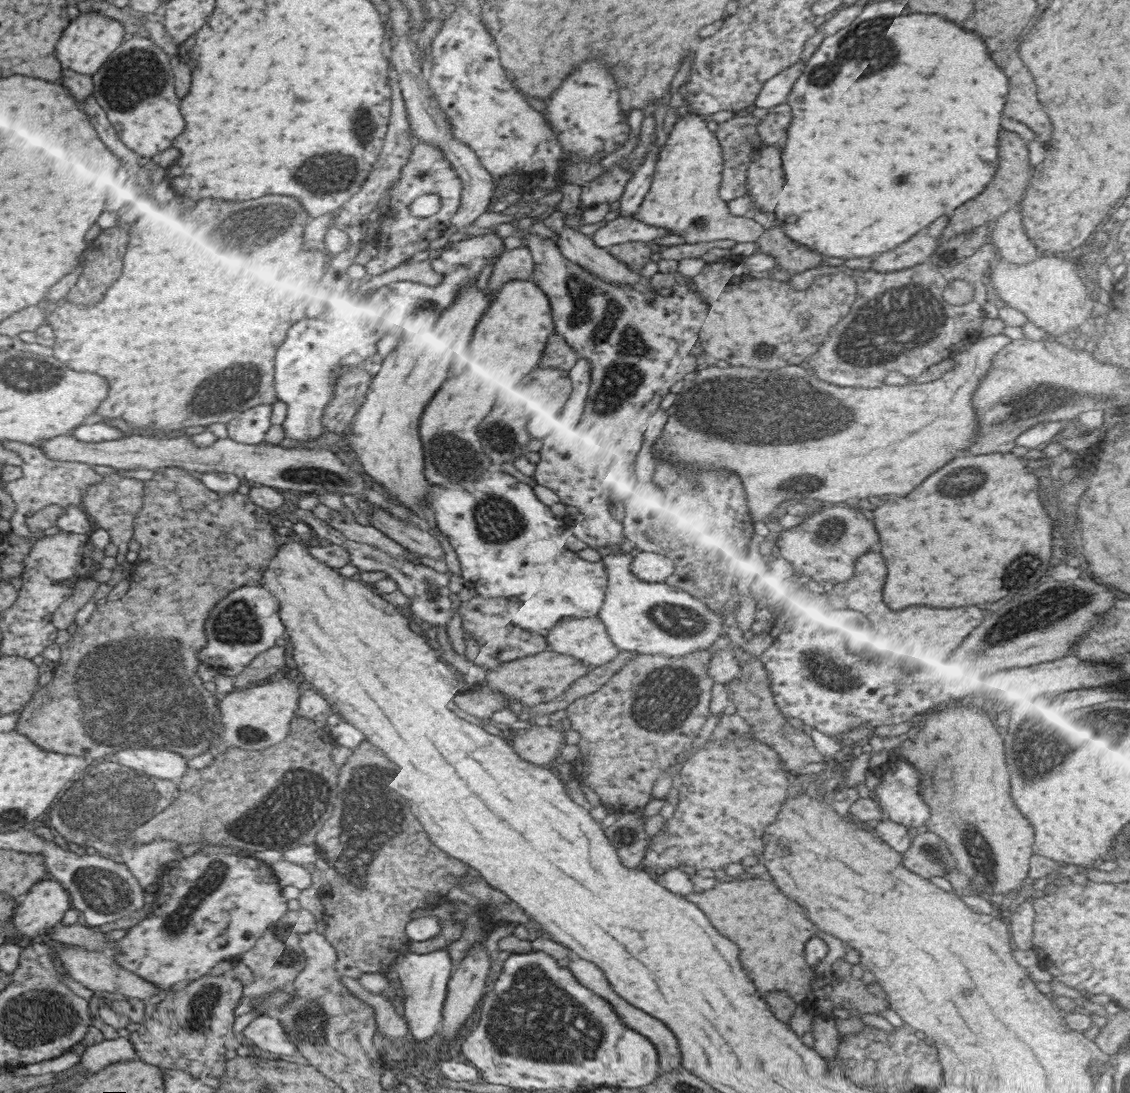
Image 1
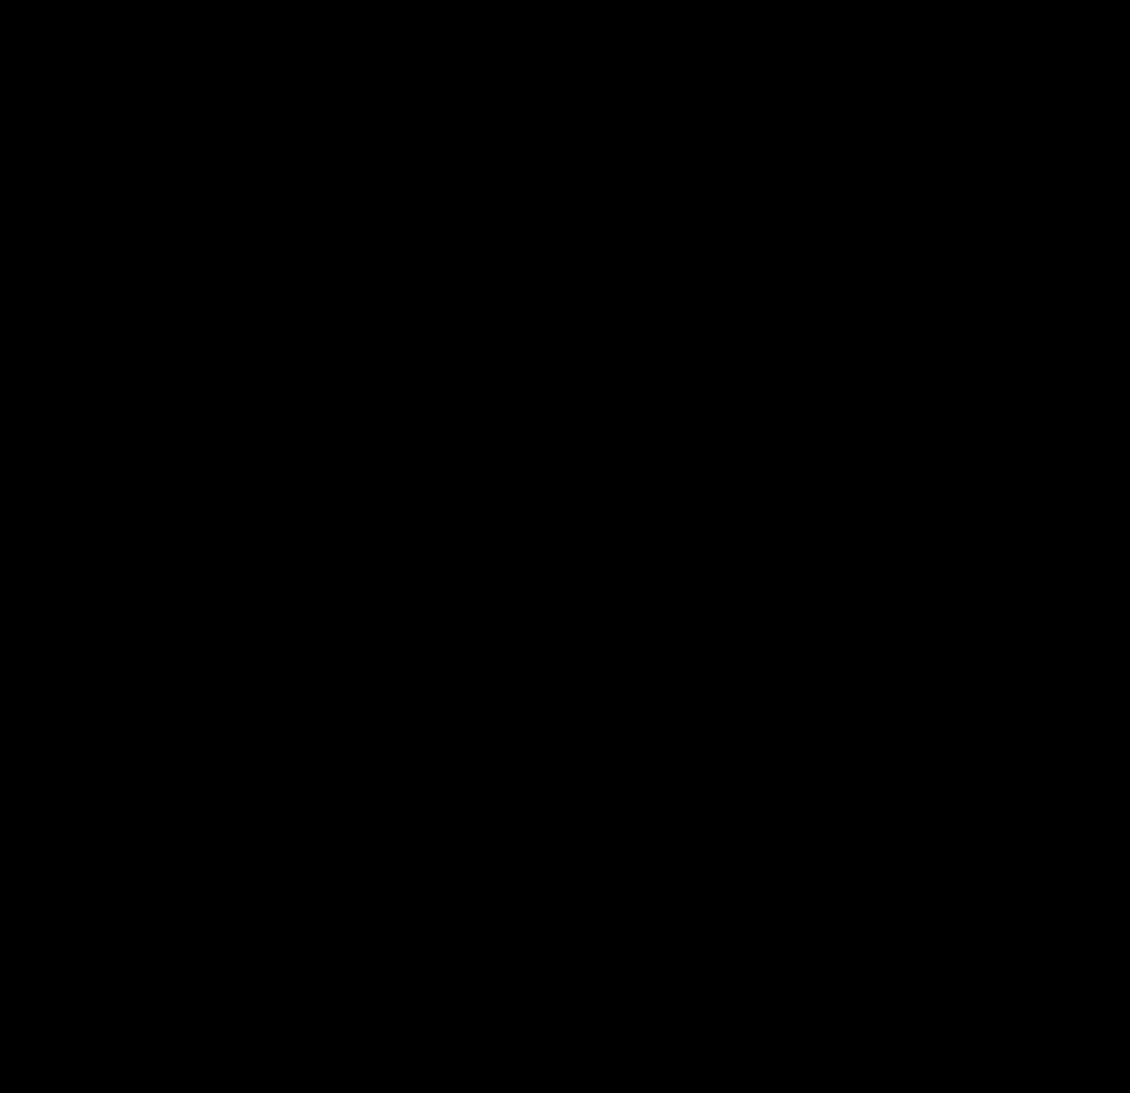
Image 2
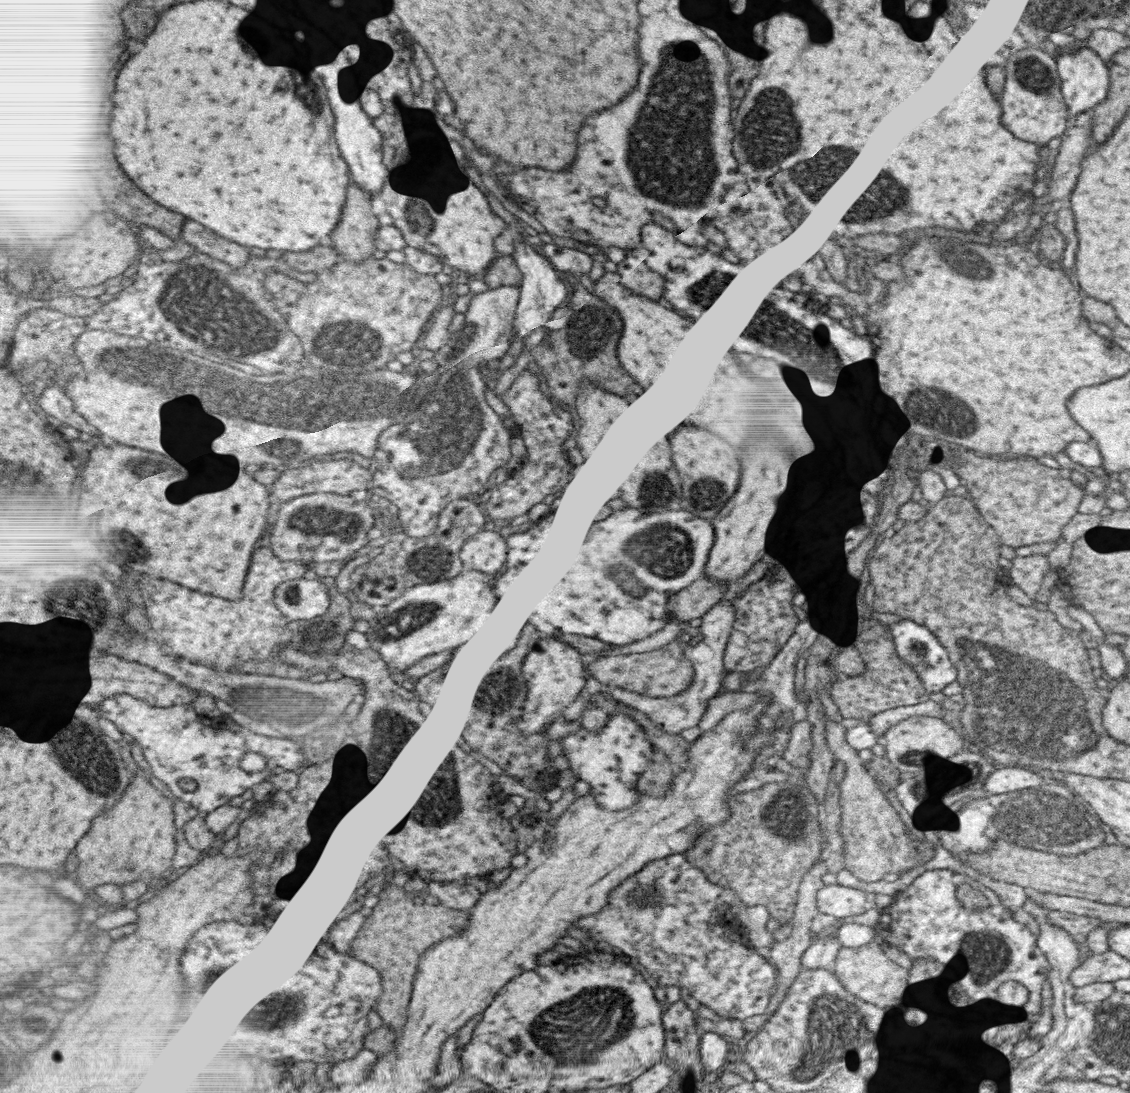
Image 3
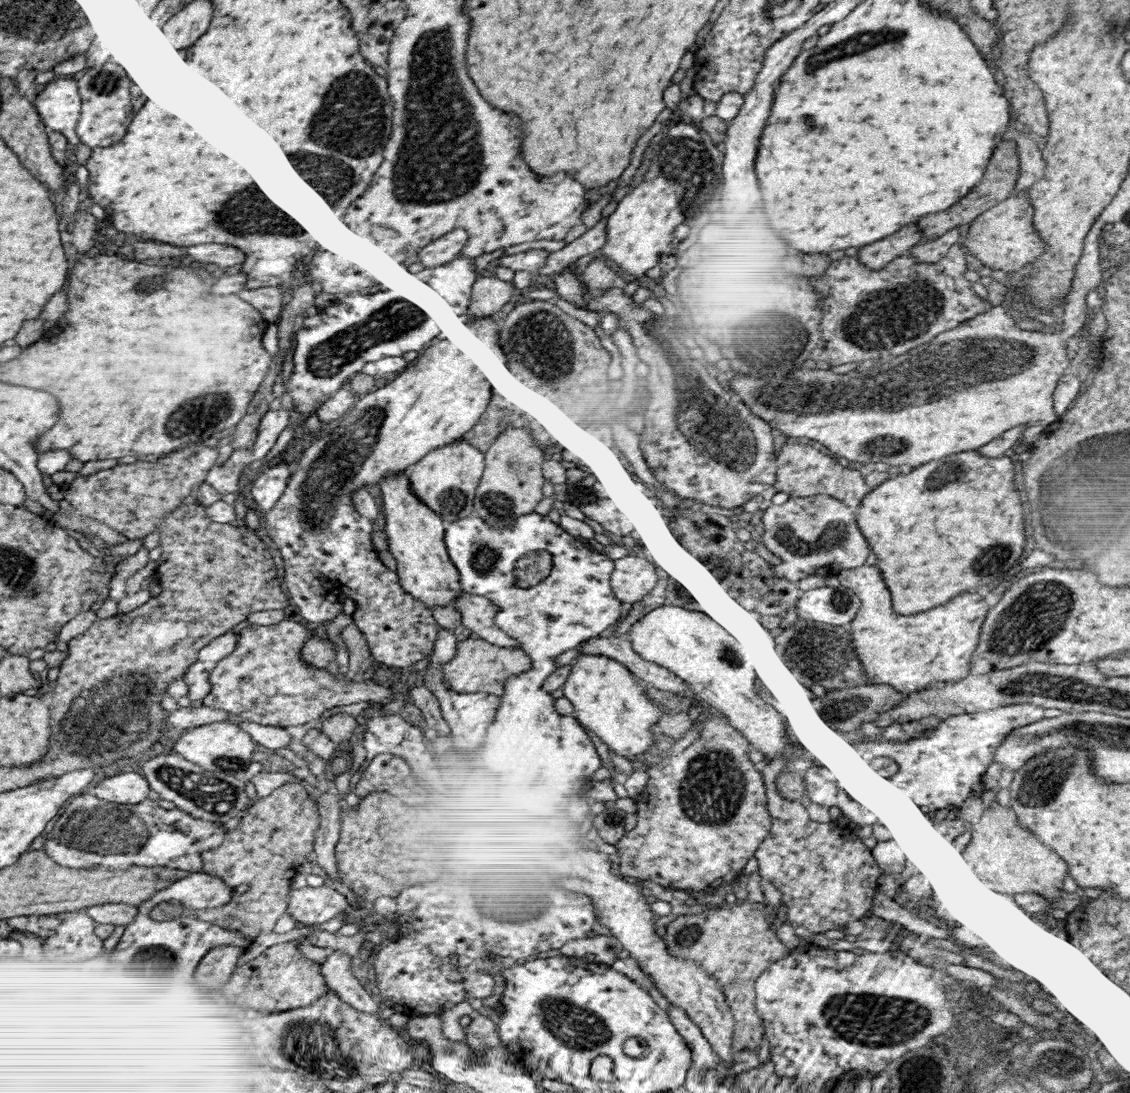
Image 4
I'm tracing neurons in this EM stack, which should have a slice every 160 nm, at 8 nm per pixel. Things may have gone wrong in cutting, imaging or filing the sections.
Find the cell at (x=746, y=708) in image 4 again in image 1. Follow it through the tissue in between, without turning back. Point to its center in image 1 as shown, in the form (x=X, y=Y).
(x=656, y=619)

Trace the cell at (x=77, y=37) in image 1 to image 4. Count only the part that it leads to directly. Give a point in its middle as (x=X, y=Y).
(x=59, y=106)

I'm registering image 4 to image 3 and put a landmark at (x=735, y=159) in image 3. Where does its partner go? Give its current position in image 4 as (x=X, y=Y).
(x=386, y=146)

